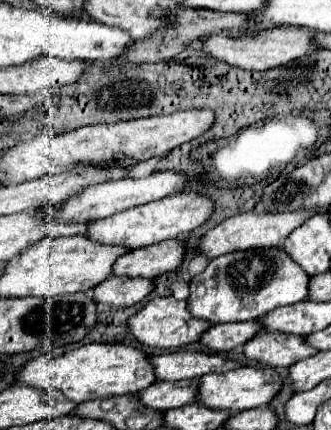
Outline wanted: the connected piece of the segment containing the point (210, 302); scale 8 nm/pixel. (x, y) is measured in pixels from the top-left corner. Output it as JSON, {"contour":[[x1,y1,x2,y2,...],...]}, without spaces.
{"contour":[[277,247,253,249,251,265,243,263,247,259,249,253,235,253,211,259,207,269,193,277,189,283,191,295,187,299,187,311,193,317,217,325,229,321,251,321,275,307,291,305,305,299,309,275,297,263,291,263,287,255,279,253]]}

